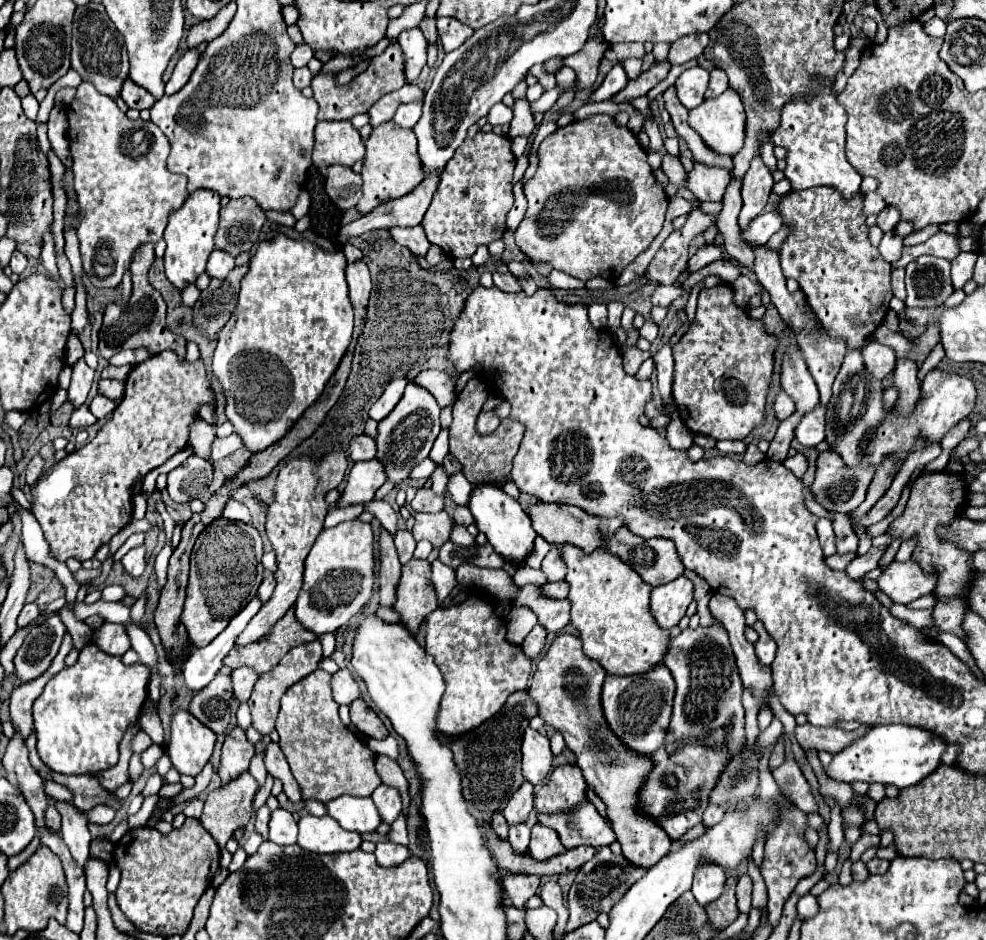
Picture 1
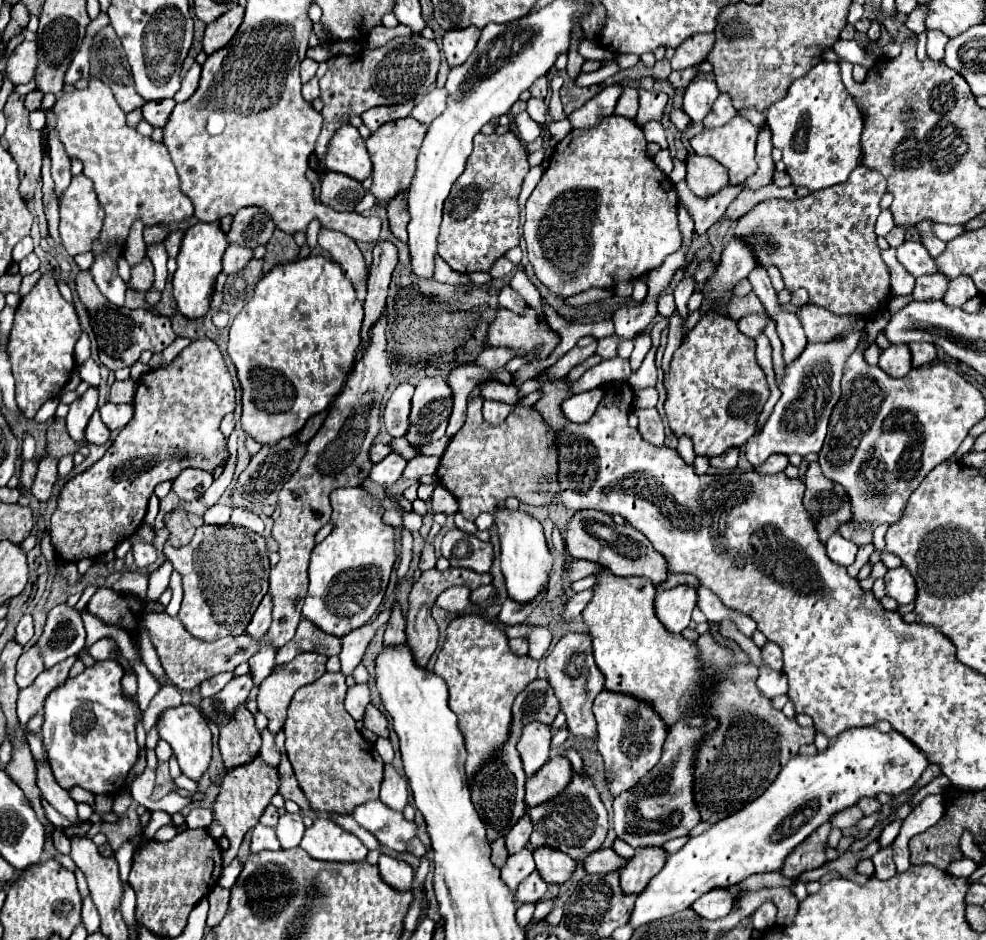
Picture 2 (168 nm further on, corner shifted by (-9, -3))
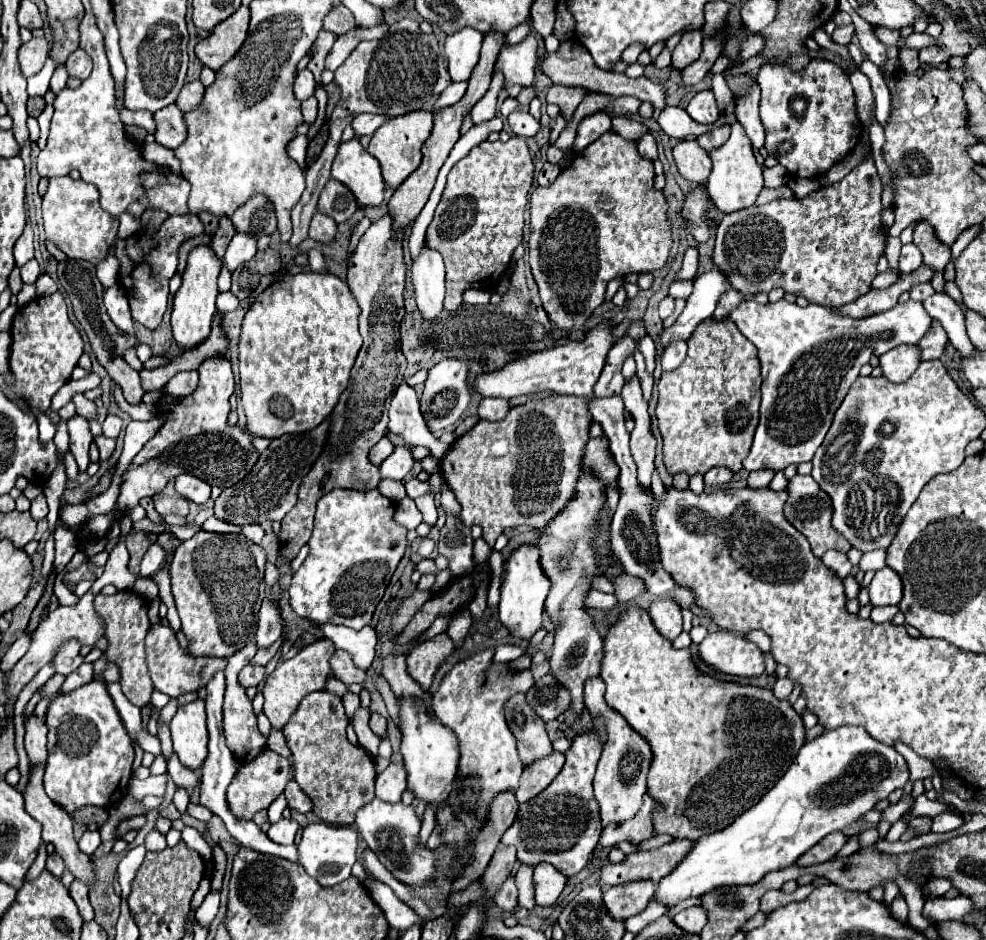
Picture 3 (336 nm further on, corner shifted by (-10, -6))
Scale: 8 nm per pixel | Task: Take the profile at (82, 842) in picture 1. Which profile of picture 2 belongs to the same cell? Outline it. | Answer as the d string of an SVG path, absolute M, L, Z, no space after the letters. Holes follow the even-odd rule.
M36 761L36 783L40 785L40 791L44 795L44 799L58 811L62 813L66 819L72 819L72 821L78 821L78 815L76 815L76 803L74 799L70 797L68 791L64 791L52 771L50 771L50 765L48 761Z

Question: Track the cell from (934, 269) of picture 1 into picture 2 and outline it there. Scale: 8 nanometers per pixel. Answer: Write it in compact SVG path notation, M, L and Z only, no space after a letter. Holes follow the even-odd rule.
M942 273L936 275L924 275L916 279L916 287L912 291L912 297L916 301L926 301L926 299L942 299L948 287L948 277Z

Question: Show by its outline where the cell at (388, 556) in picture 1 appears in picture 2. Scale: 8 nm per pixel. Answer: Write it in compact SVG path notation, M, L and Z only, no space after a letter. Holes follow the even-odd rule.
M394 605L392 617L388 621L388 629L384 633L384 647L388 645L404 645L406 643L406 635L404 635L404 617L400 613L400 607Z

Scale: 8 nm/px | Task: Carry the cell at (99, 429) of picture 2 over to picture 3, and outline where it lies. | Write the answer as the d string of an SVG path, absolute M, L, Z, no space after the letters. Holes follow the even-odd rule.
M97 436L97 438L95 438L95 444L99 446L99 452L101 452L101 460L109 458L109 456L111 456L111 452L115 450L115 440L113 440L113 438Z

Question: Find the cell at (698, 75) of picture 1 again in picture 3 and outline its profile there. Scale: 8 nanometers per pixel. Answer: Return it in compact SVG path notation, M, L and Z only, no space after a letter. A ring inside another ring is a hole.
M711 90L697 92L693 96L693 100L689 102L687 112L689 112L689 116L695 122L701 122L701 124L713 124L713 122L717 122L719 110L717 110L717 102L715 102L713 92Z

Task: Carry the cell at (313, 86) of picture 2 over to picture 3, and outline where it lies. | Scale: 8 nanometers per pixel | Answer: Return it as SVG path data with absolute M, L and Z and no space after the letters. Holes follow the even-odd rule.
M311 96L311 98L307 98L307 100L303 100L301 102L301 112L303 112L303 118L305 118L305 122L315 122L315 118L317 118L317 98L315 96Z

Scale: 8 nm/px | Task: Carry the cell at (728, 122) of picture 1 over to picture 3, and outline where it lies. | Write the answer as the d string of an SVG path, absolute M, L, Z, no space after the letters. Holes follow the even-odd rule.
M733 122L729 140L723 146L711 150L709 158L713 160L713 170L707 180L707 192L713 198L715 206L725 214L749 208L763 188L763 174L761 174L763 170L759 168L759 164L755 160L753 146L745 134L745 128L741 128L741 124L737 124L737 122Z

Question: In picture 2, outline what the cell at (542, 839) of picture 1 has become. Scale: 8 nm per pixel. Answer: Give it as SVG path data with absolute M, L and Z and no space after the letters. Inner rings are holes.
M550 847L536 849L534 851L534 863L536 863L540 877L546 883L556 883L556 885L566 883L576 869L574 859L570 859L568 855L560 853L556 849L550 849Z

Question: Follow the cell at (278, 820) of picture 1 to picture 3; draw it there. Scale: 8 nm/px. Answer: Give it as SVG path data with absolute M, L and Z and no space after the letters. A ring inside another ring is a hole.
M281 818L279 822L271 824L267 834L277 844L295 844L297 830L299 830L299 824L293 818Z

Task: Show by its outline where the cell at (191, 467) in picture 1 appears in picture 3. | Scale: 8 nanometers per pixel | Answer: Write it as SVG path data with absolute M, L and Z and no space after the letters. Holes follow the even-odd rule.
M191 474L177 476L175 478L175 490L185 500L191 500L191 502L197 502L197 504L205 504L211 496L211 486L203 480L199 480L197 476L191 476Z

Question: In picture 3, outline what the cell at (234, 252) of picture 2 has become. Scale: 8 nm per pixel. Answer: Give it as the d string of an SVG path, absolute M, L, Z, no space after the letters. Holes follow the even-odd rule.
M235 234L229 248L227 248L227 254L223 258L225 266L233 272L235 268L239 268L243 262L249 262L253 256L257 254L257 246L255 246L255 240L249 238L249 236L241 236L241 234Z

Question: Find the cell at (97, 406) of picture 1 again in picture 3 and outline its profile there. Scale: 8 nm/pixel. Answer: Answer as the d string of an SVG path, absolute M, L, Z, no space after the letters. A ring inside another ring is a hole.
M109 414L109 416L105 418L105 422L103 422L103 436L117 438L117 436L119 436L119 432L121 432L121 424L123 424L123 420L121 420L119 416Z

